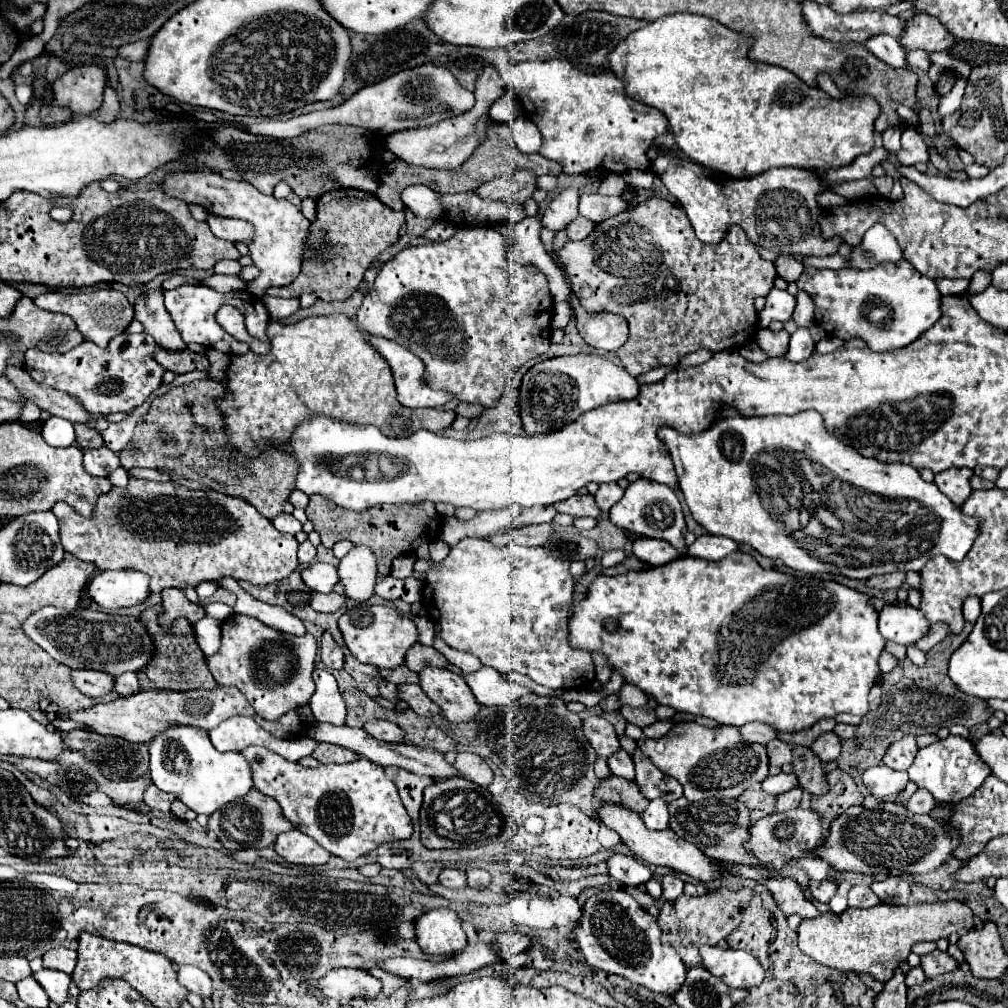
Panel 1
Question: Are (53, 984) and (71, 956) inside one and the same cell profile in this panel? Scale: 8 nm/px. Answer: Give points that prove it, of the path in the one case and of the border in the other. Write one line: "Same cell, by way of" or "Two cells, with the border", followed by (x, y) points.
Two cells, with the border (41, 967), (57, 970), (58, 972), (68, 973), (71, 976)

